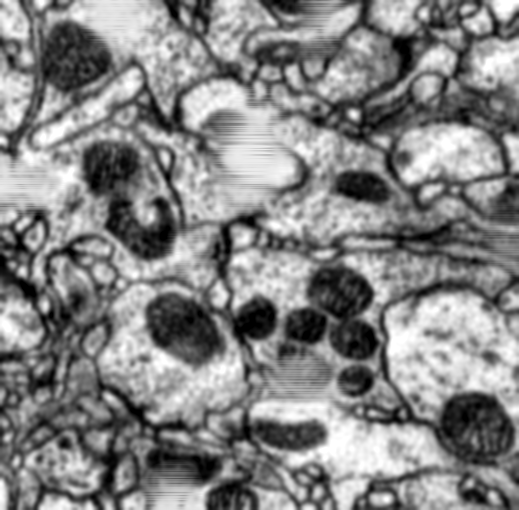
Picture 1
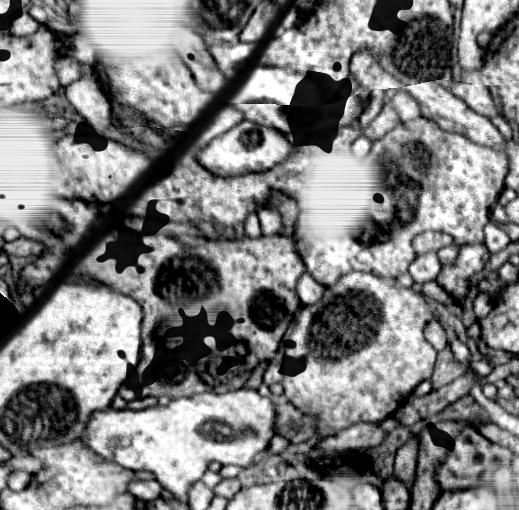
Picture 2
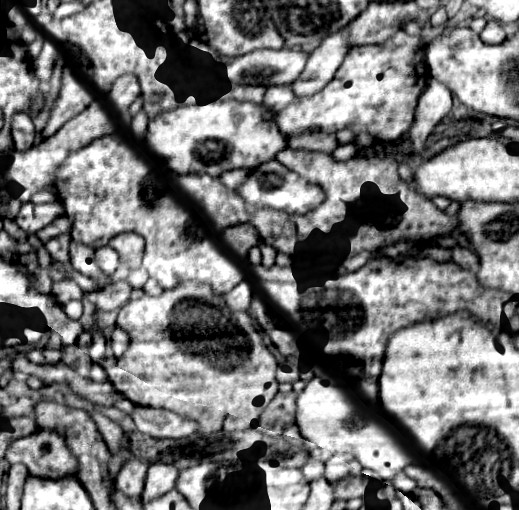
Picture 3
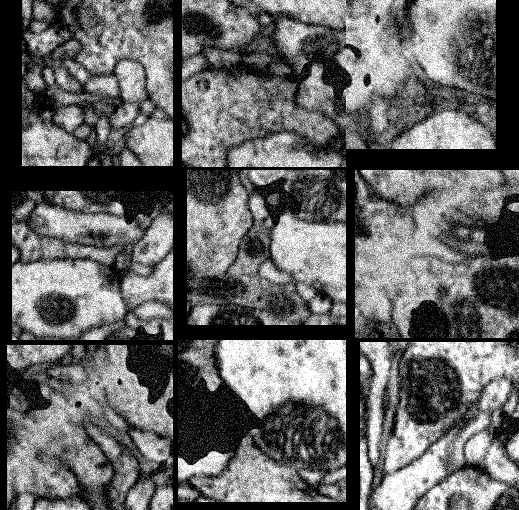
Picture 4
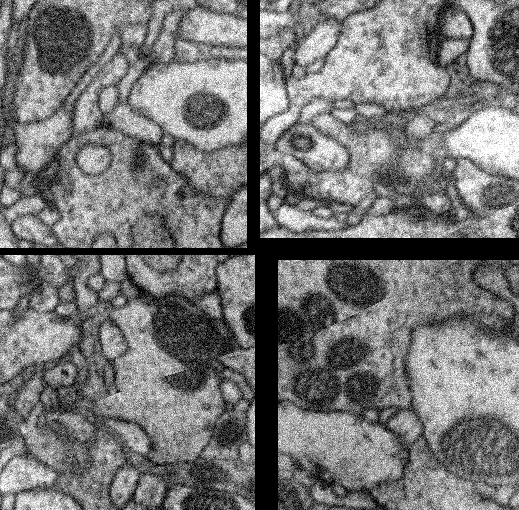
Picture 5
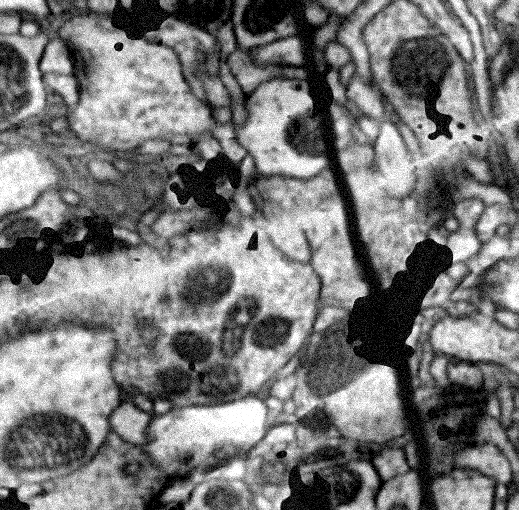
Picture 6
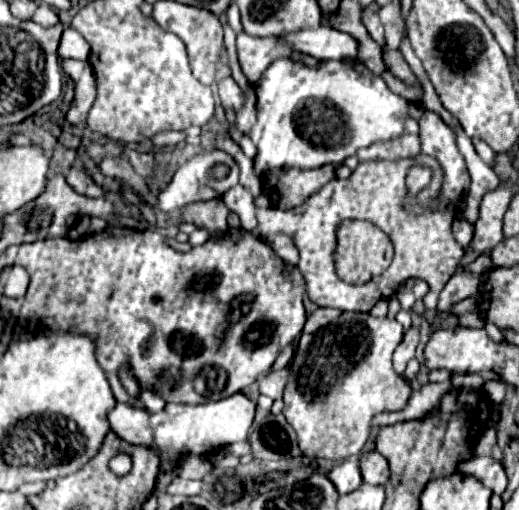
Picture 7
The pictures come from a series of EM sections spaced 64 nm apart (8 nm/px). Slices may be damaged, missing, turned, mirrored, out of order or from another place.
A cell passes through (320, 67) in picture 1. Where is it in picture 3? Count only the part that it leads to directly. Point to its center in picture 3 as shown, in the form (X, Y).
(322, 64)

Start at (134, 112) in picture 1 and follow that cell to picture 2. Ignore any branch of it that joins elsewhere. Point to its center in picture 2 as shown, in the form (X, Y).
(407, 108)

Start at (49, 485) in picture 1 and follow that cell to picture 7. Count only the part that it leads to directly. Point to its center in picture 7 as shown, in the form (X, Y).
(488, 471)

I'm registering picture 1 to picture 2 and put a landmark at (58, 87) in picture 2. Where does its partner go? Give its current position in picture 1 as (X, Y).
(451, 80)

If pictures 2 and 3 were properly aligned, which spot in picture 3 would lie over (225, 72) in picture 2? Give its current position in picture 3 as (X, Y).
(298, 74)

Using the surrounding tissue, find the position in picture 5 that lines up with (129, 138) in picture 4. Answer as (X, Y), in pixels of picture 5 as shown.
(108, 312)

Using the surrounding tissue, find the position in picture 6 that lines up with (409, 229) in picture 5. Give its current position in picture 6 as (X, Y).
(109, 265)

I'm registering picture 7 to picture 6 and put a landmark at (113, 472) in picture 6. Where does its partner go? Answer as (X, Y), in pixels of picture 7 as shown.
(108, 469)

